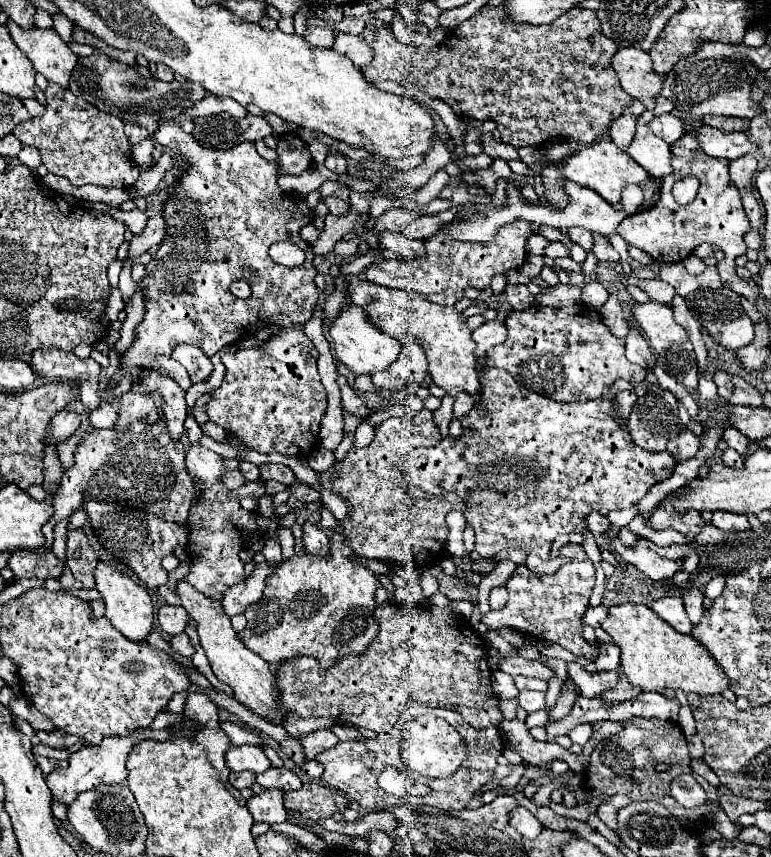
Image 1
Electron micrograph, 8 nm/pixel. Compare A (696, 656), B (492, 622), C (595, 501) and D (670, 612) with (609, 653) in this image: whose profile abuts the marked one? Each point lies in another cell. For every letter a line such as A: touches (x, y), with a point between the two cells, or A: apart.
A: touches (620, 652)
B: touches (598, 654)
C: apart
D: apart

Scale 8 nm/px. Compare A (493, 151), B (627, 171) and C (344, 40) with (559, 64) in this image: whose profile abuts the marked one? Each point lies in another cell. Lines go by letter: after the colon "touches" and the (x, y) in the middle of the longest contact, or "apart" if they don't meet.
A: touches (508, 144)
B: touches (594, 141)
C: touches (370, 48)

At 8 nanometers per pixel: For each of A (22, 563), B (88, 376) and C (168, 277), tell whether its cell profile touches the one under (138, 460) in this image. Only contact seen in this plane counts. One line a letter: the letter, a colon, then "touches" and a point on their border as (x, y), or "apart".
A: touches (42, 551)
B: apart
C: touches (103, 427)

